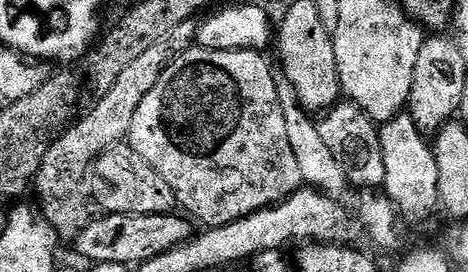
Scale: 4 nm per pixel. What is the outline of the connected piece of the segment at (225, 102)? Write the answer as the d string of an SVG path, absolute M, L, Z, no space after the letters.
M190 49L167 66L162 72L162 80L154 84L154 89L138 106L138 112L134 112L134 124L130 124L130 132L126 139L127 145L132 146L134 152L138 152L138 156L142 156L142 160L146 160L146 164L150 164L150 168L154 168L154 172L158 172L158 176L166 180L166 184L170 184L182 210L184 206L183 213L191 216L197 223L200 221L201 227L226 226L232 221L242 220L260 209L276 206L286 201L304 186L302 171L298 169L298 159L294 156L294 148L290 148L290 139L286 132L286 116L282 116L282 104L278 100L276 74L264 57L265 55L258 50Z

